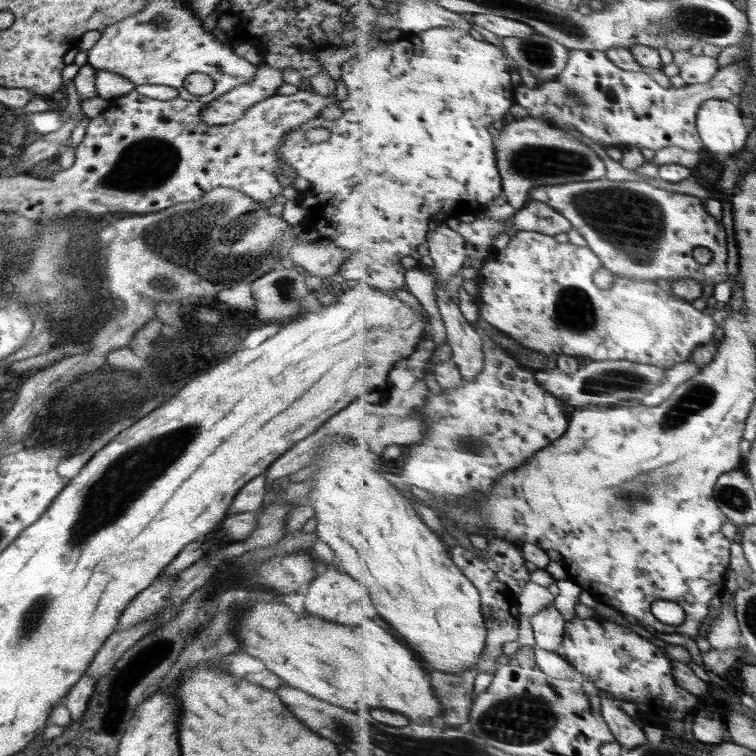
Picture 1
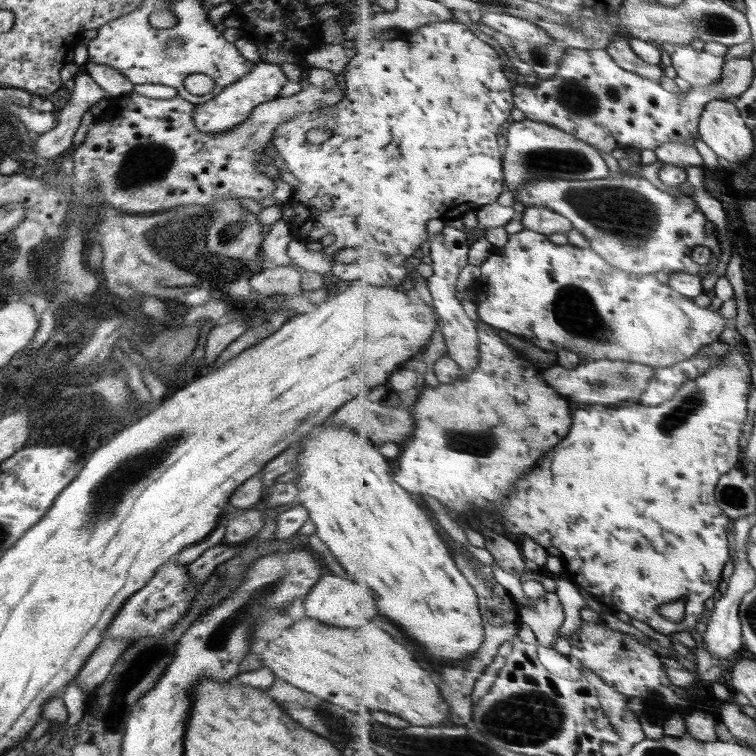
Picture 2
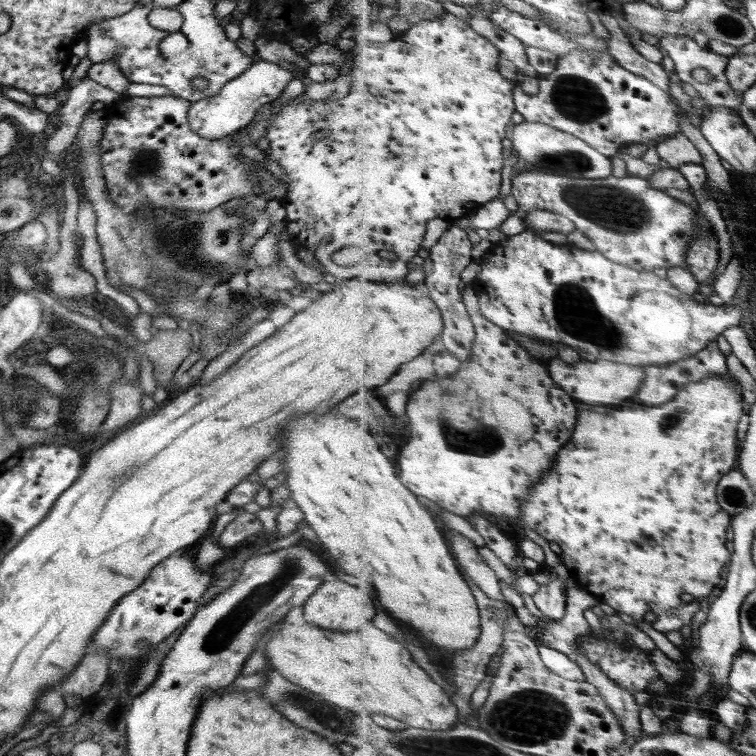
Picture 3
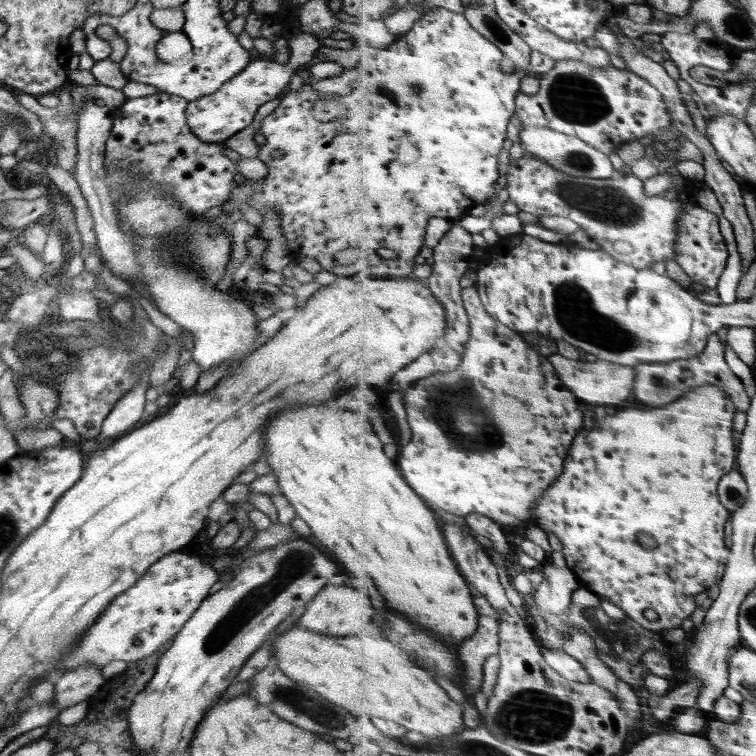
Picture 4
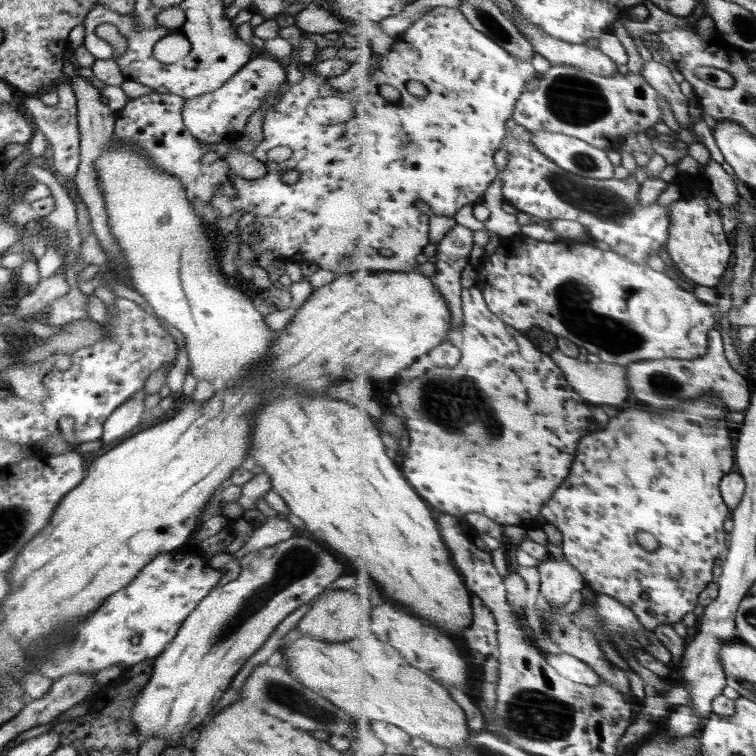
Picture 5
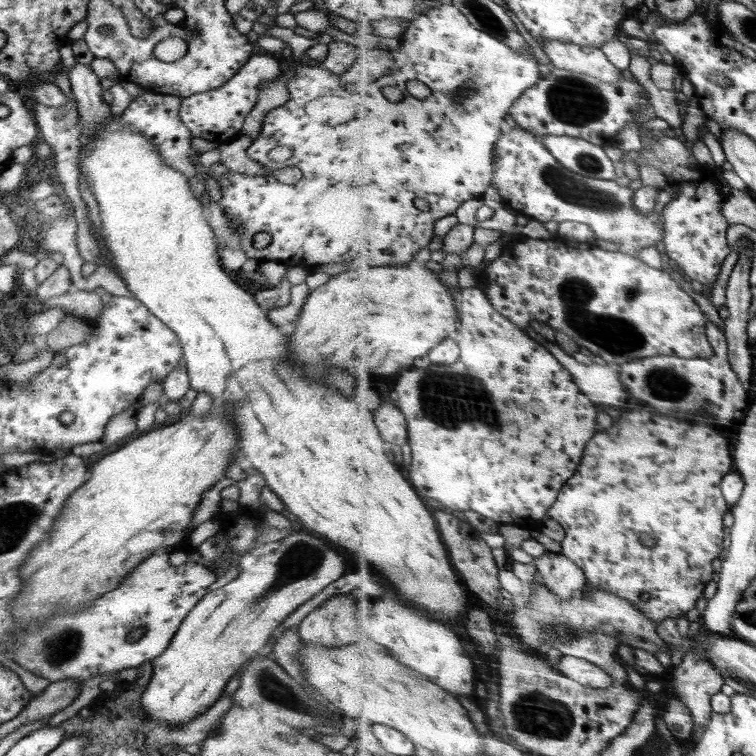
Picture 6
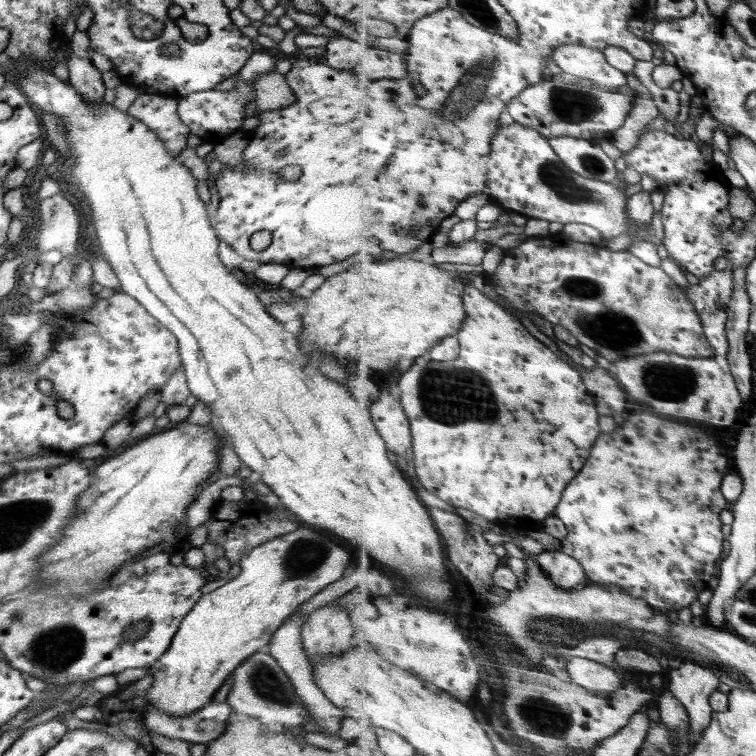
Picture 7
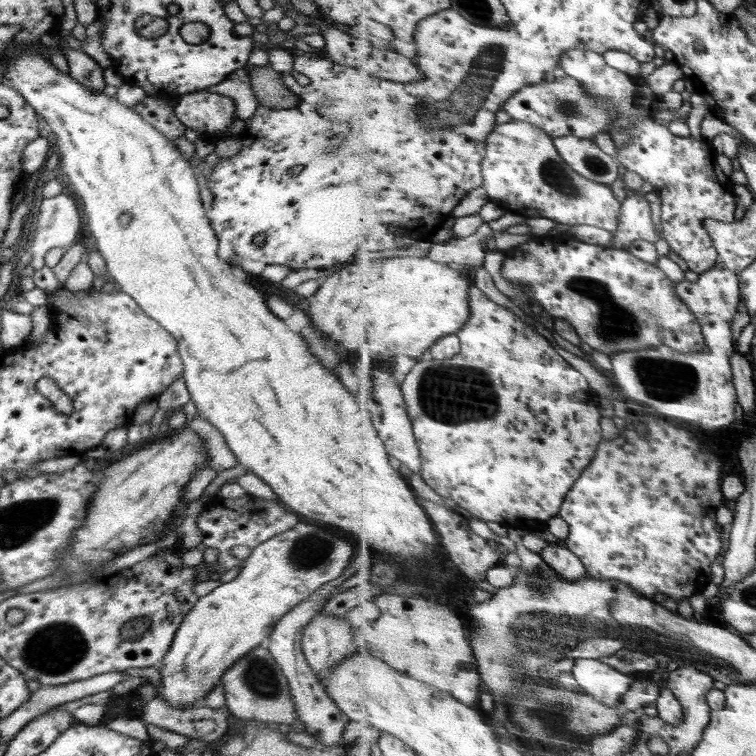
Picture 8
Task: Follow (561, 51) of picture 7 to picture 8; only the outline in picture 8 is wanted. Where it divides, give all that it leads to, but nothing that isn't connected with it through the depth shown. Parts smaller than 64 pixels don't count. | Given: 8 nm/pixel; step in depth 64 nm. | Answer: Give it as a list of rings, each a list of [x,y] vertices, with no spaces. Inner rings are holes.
[[[575,48],[568,50],[561,56],[559,65],[570,76],[576,77],[585,89],[588,89],[593,95],[606,99],[611,102],[611,107],[621,110],[621,116],[613,124],[608,133],[614,133],[627,130],[630,134],[630,143],[625,147],[618,148],[618,161],[622,164],[623,170],[631,170],[641,174],[643,178],[654,186],[654,191],[662,198],[662,226],[664,228],[664,237],[671,250],[679,254],[687,263],[689,268],[700,275],[712,270],[720,265],[719,248],[716,248],[715,238],[706,228],[705,223],[708,219],[716,219],[722,222],[736,221],[736,212],[738,212],[738,203],[736,199],[736,190],[734,182],[728,174],[720,168],[718,164],[718,153],[714,146],[708,140],[694,140],[692,137],[682,138],[672,134],[668,127],[658,124],[654,117],[646,119],[638,118],[638,108],[640,108],[640,94],[636,87],[636,78],[627,72],[614,68],[607,63],[607,58],[602,53],[593,50]]]

